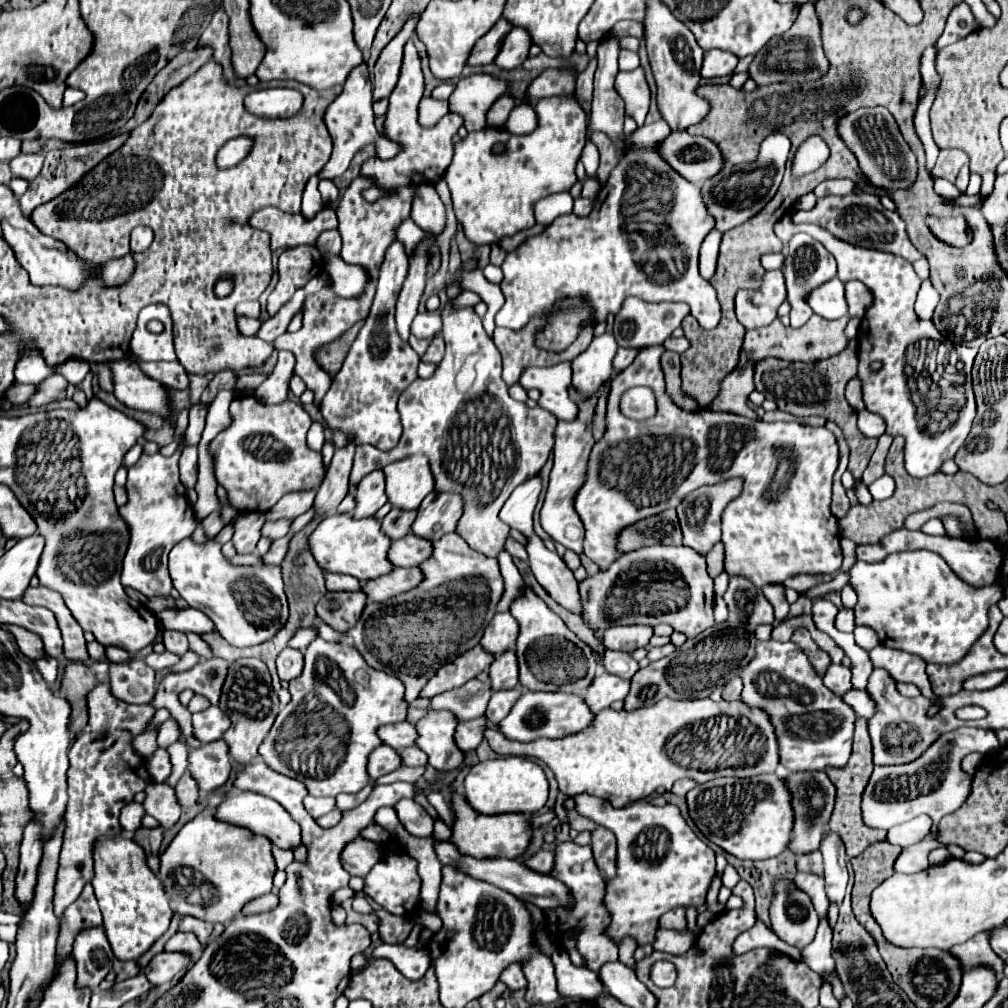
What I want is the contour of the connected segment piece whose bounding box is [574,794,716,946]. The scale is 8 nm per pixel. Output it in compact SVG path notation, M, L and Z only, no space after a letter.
M576 796L576 810L582 816L592 818L600 826L612 830L618 838L618 874L608 882L606 890L606 906L610 908L612 924L608 928L608 936L614 936L618 942L622 936L634 936L638 940L638 946L654 942L654 934L658 930L658 918L674 910L678 906L702 906L706 900L706 892L710 886L710 880L716 872L716 862L714 862L714 850L704 844L694 830L686 824L684 816L680 814L680 808L676 804L666 804L666 806L654 806L648 800L638 800L626 808L614 808L608 800L596 798L596 796Z

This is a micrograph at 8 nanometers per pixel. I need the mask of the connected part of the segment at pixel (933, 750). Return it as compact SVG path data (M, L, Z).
M958 728L942 734L932 746L926 748L922 756L908 764L876 766L862 796L864 822L870 824L870 828L890 830L892 826L908 822L920 814L928 814L934 822L940 822L940 818L946 814L956 812L970 796L972 784L972 778L962 770L960 762L976 748L992 748L990 732L982 728Z

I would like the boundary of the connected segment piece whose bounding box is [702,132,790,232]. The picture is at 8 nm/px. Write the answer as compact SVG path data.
M774 132L764 138L756 162L746 162L746 164L736 164L736 166L728 164L726 168L722 168L718 176L714 176L714 180L706 180L706 184L702 186L702 196L708 206L708 212L716 218L718 230L728 232L744 224L774 198L782 182L788 154L790 154L790 140L784 134Z

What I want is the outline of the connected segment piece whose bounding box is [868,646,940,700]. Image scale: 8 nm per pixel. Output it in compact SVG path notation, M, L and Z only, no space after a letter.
M882 646L872 648L868 654L872 658L872 664L876 668L886 668L894 676L894 680L918 684L918 688L922 688L922 694L926 698L940 700L940 696L936 696L932 692L928 676L924 672L926 662L918 660L918 656L910 656L906 652L898 652L898 650L890 650L890 648L882 648Z

